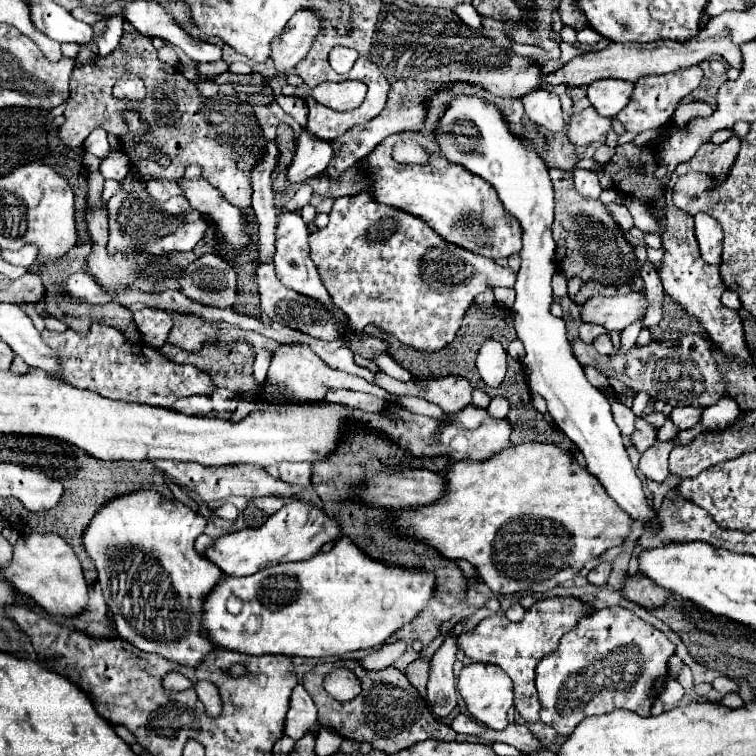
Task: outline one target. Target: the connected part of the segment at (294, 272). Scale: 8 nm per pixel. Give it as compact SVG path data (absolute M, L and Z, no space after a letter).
M279 207L277 243L275 243L275 245L277 245L277 253L275 253L275 273L277 273L277 277L281 279L281 283L283 283L285 287L289 287L289 289L293 289L293 291L297 291L297 293L301 293L301 295L305 295L305 297L311 297L311 299L319 301L319 303L333 315L333 319L337 321L337 327L341 327L343 323L349 323L349 319L347 319L347 315L345 315L343 311L339 311L339 309L335 307L335 303L331 301L331 295L329 295L327 289L323 287L323 281L321 281L321 277L319 277L319 273L317 273L317 269L315 269L315 263L313 263L311 257L309 257L307 237L309 237L309 233L307 233L307 227L305 227L301 215L299 215L299 213L291 213L291 211Z

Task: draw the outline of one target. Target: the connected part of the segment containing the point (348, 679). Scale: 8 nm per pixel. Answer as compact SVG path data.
M337 667L331 673L327 673L323 687L325 687L327 695L337 701L351 701L355 695L361 693L359 679L347 667Z

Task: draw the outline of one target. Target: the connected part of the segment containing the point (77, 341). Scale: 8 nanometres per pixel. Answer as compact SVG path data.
M91 323L85 335L73 329L63 333L45 329L41 337L59 357L59 373L55 375L57 379L67 381L79 389L95 391L109 399L169 407L175 401L195 393L209 395L215 391L215 385L207 373L193 365L177 365L149 345L143 345L141 353L131 353L131 341L119 329L105 323Z

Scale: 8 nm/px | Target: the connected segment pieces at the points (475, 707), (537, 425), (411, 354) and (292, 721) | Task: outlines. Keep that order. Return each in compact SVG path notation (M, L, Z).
M491 663L465 665L457 677L457 691L461 693L469 713L477 721L497 731L503 731L509 725L507 711L513 705L513 685L511 685L511 677L507 677L507 673L503 673L503 669L499 669L497 665L491 665Z
M509 359L509 371L507 371L507 377L503 379L503 383L499 387L487 387L487 395L505 395L509 401L511 401L511 411L509 411L509 419L511 423L515 425L515 431L511 435L511 443L529 443L529 441L539 441L539 443L553 443L565 451L571 451L573 443L565 437L565 433L553 425L549 425L541 413L533 407L531 403L531 393L529 393L529 387L527 387L527 381L525 381L525 373L523 373L523 365L515 359Z
M473 303L465 313L465 319L459 327L459 333L457 333L455 341L451 341L451 345L447 345L447 347L443 347L441 351L435 351L435 353L423 353L423 351L411 349L409 345L399 343L399 341L395 341L395 337L385 335L385 333L381 333L379 337L389 343L389 355L395 357L395 361L399 361L399 365L409 369L413 373L413 377L417 377L417 379L437 379L437 377L447 377L447 375L461 375L473 387L485 389L485 383L479 377L479 371L477 371L477 365L475 365L477 353L479 353L481 345L489 339L497 339L503 347L509 347L509 343L517 339L517 333L513 329L511 321L513 321L511 309L507 309L503 305L497 305L497 303L477 305L477 303Z
M297 683L291 695L289 713L285 719L285 733L291 739L301 739L307 731L317 731L317 707L301 683Z

